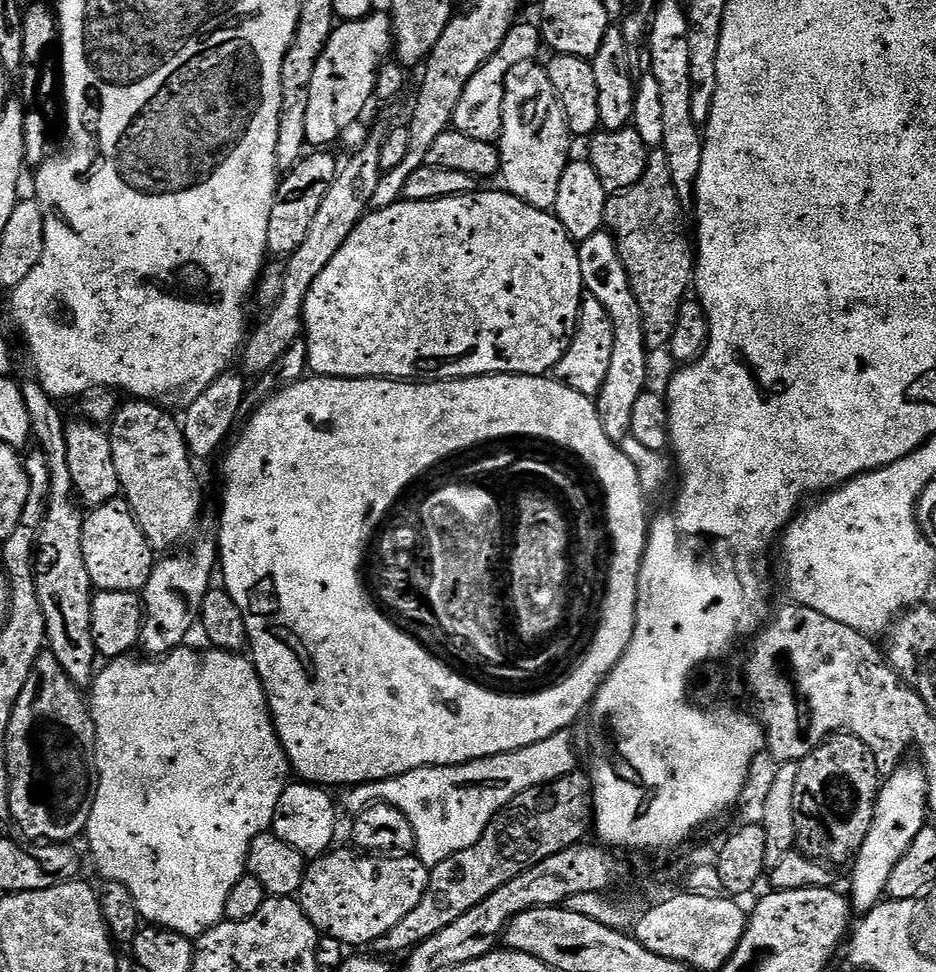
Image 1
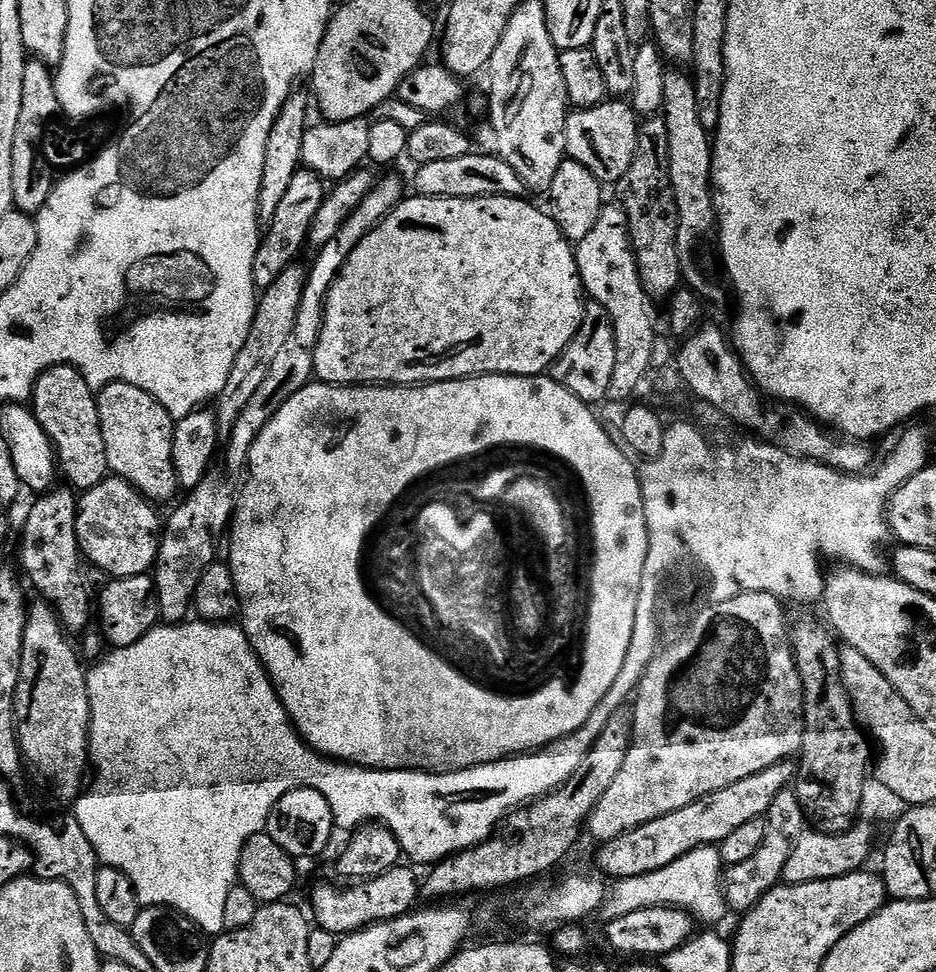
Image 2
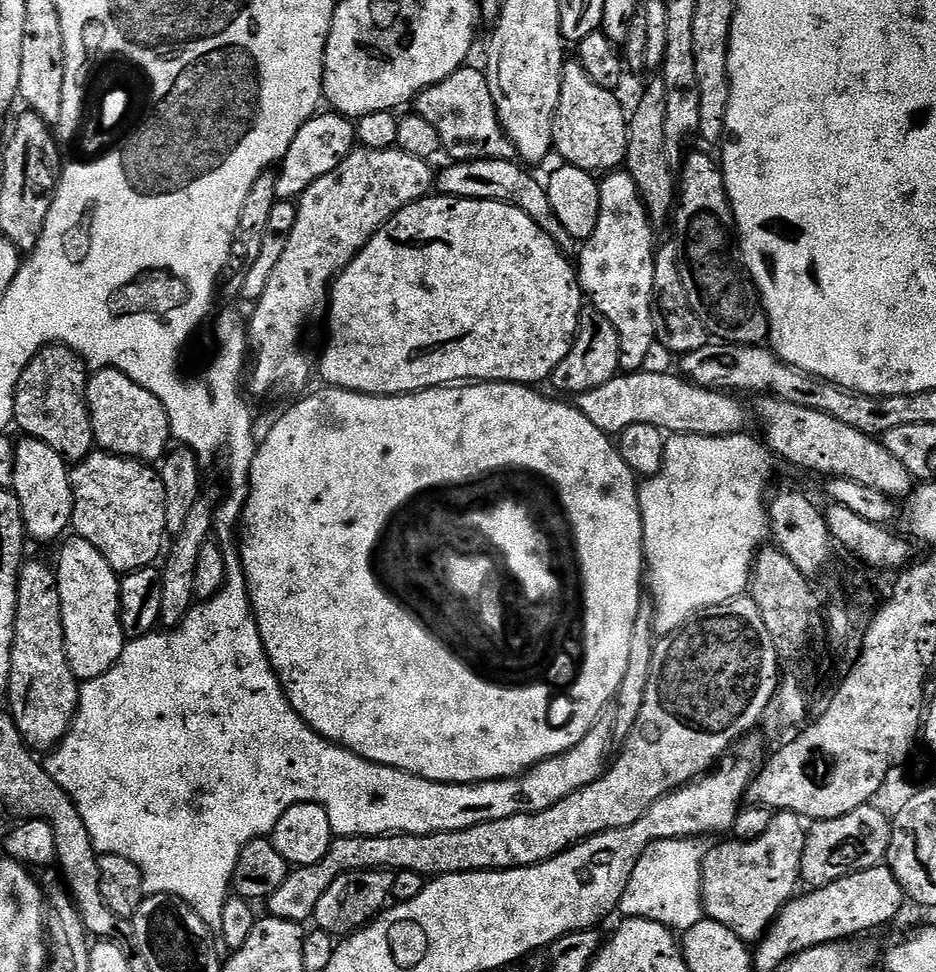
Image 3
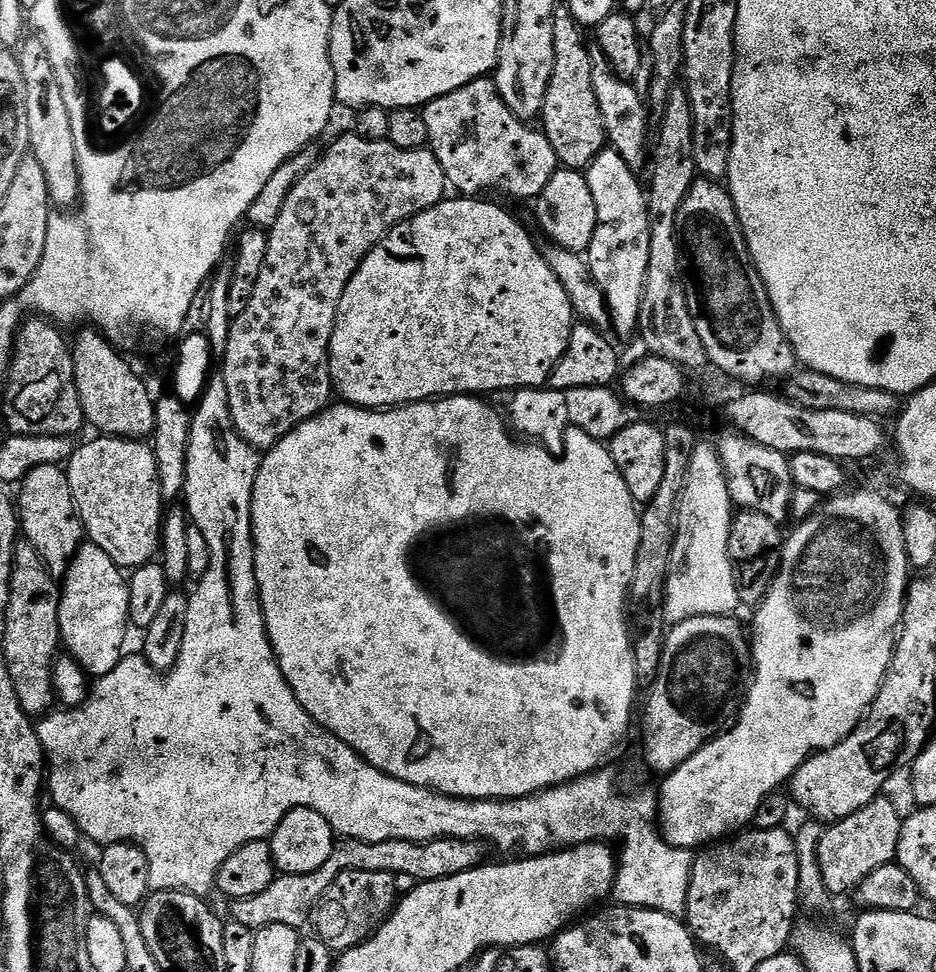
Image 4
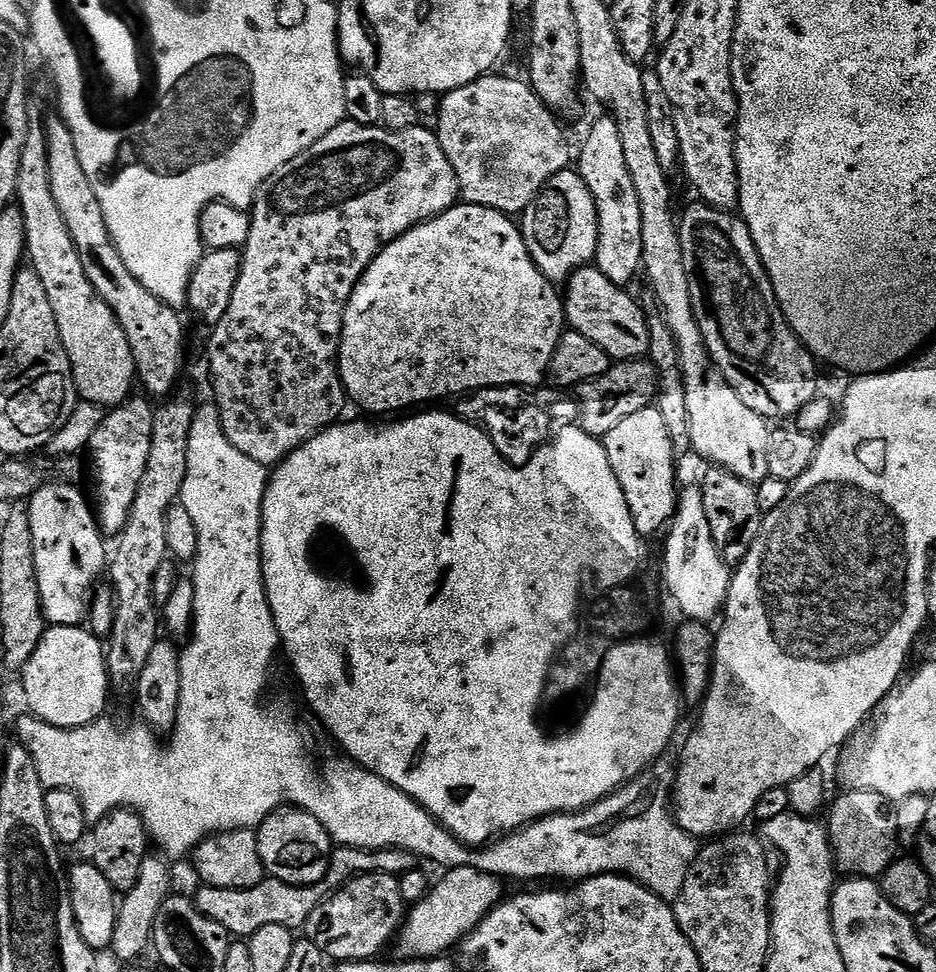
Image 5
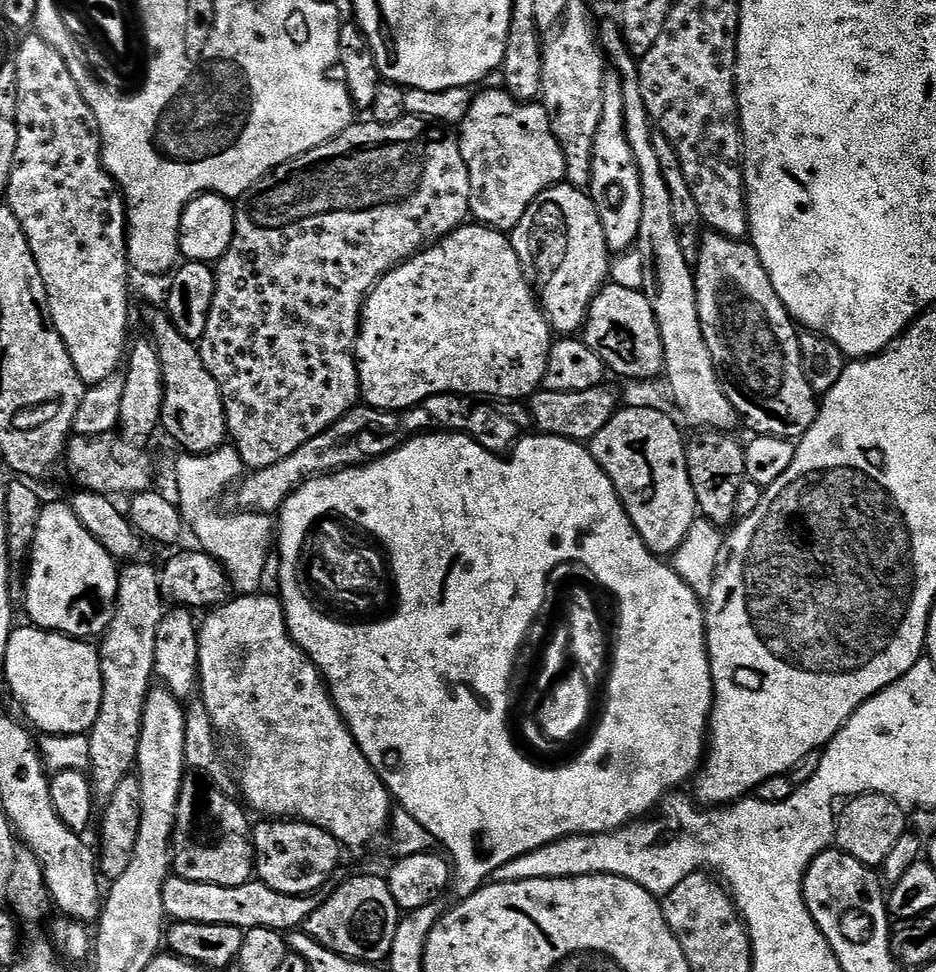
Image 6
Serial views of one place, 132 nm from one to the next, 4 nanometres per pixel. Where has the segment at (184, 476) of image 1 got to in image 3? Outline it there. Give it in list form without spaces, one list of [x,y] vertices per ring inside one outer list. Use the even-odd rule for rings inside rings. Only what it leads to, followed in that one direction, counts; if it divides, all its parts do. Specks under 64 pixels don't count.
[[[98,368],[89,375],[86,398],[96,444],[103,451],[129,456],[131,460],[163,461],[170,448],[172,428],[162,402],[158,402],[150,390],[142,390],[138,382],[126,378],[126,374],[118,370]]]

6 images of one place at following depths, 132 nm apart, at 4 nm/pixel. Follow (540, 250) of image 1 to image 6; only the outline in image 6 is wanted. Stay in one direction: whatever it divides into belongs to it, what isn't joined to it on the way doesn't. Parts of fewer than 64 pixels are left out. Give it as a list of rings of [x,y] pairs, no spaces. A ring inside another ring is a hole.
[[[465,222],[455,228],[449,236],[443,236],[436,243],[425,246],[397,268],[391,268],[372,287],[372,293],[364,302],[364,309],[360,312],[360,333],[356,339],[356,365],[360,379],[360,400],[369,408],[377,408],[383,412],[402,412],[411,410],[424,403],[431,396],[478,396],[481,398],[496,398],[516,400],[519,396],[531,397],[543,385],[546,374],[546,362],[552,349],[554,333],[552,326],[538,303],[538,297],[526,275],[524,267],[520,265],[518,254],[514,250],[511,239],[505,233],[495,232],[485,224]]]

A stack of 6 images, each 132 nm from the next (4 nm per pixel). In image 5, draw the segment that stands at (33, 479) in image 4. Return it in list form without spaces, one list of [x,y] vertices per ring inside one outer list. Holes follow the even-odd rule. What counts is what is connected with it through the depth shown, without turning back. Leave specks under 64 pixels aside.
[[[49,482],[27,501],[30,534],[36,536],[34,570],[38,578],[38,594],[42,598],[44,619],[49,625],[83,625],[92,607],[93,595],[101,583],[100,575],[103,577],[106,572],[105,537],[96,523],[96,517],[85,493],[83,496],[76,487],[72,482]]]

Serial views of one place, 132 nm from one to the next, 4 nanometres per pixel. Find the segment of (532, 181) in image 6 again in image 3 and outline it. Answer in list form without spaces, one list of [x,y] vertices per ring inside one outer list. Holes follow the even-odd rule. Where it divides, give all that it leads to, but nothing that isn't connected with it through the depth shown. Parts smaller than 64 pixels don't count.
[[[473,66],[459,68],[450,78],[425,88],[414,101],[415,115],[426,118],[438,130],[440,147],[452,155],[453,161],[510,160],[516,156],[516,147],[500,124],[494,98],[490,94],[487,75]]]

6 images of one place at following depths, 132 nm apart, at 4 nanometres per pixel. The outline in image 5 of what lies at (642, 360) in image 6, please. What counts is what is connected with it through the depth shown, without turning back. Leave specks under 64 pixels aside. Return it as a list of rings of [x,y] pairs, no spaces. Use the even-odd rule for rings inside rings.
[[[585,266],[572,273],[566,281],[562,299],[564,319],[573,332],[590,338],[594,346],[602,346],[613,361],[638,360],[648,355],[650,334],[648,316],[640,309],[640,304],[621,285],[610,282],[602,270],[594,266]]]

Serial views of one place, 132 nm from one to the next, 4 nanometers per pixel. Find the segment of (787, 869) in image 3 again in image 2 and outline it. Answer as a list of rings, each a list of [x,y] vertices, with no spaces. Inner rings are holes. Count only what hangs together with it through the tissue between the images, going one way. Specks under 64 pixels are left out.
[[[791,787],[784,788],[778,798],[774,798],[766,819],[768,829],[766,830],[766,842],[762,842],[762,850],[758,850],[758,854],[754,854],[750,862],[728,868],[724,873],[722,881],[724,896],[728,899],[729,909],[733,913],[743,914],[750,911],[764,895],[783,881],[786,862],[790,862],[792,846],[806,828],[804,808]]]

